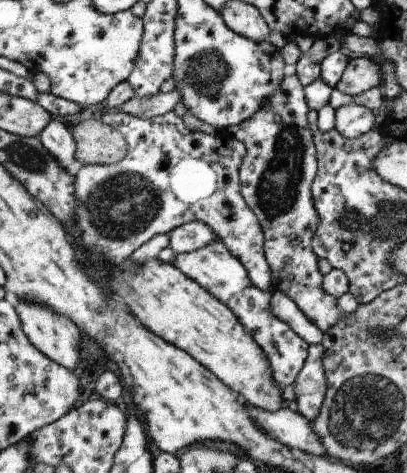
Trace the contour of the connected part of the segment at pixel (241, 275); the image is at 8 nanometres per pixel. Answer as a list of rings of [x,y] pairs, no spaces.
[[[218,239],[213,244],[190,253],[178,253],[174,265],[234,312],[244,329],[255,338],[256,343],[266,354],[272,370],[272,379],[279,388],[294,383],[307,358],[308,344],[282,319],[275,318],[275,315],[270,313],[270,293],[259,290],[250,281],[242,262],[227,250],[221,240]]]

